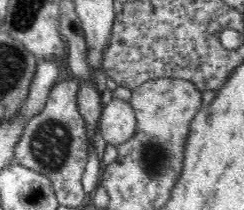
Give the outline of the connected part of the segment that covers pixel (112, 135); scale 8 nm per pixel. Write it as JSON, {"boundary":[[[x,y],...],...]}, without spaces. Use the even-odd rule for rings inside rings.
{"boundary":[[[113,97],[102,109],[100,126],[103,139],[118,149],[119,144],[133,133],[135,114],[132,105]]]}

